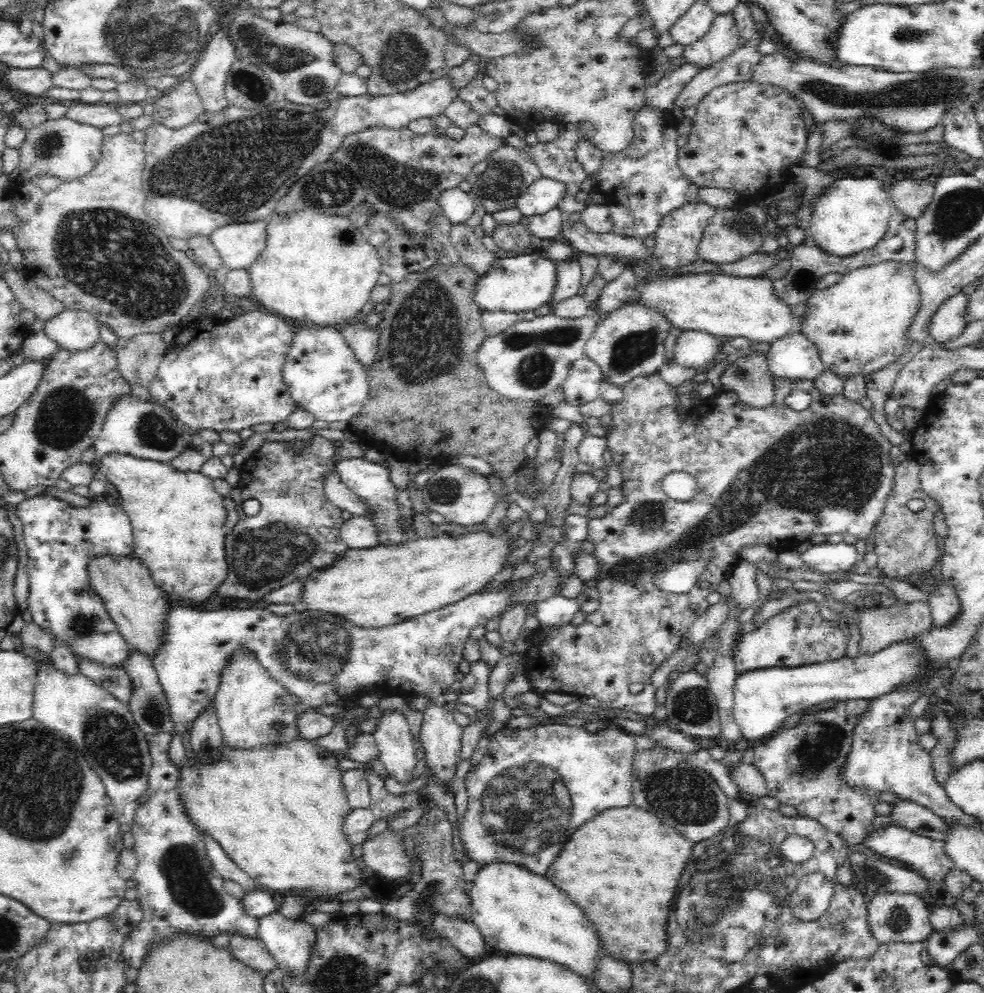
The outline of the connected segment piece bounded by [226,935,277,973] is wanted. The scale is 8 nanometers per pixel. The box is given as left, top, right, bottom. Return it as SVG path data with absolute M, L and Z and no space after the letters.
M240 935L231 936L226 949L236 960L256 971L267 973L277 967L274 957L268 953L268 949L259 938L249 939Z

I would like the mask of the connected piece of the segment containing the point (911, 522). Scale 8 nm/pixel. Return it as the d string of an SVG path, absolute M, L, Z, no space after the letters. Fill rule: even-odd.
M912 454L909 458L899 461L895 467L895 483L892 492L888 495L883 515L876 521L876 526L872 532L870 549L878 557L878 570L885 578L907 579L912 575L917 577L926 574L942 558L939 546L939 537L934 530L933 519L936 508L936 501L928 497L921 489L919 481L919 464L913 459ZM919 498L925 502L924 509L913 512L908 509L907 504L910 500Z

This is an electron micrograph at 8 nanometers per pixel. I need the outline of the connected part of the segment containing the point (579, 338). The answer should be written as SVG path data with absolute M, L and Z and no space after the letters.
M553 312L548 315L523 316L516 324L496 336L487 337L480 345L478 360L485 379L491 387L502 396L514 401L540 401L546 394L557 390L567 379L571 364L584 356L588 339L595 331L599 320L604 320L607 313L594 312L582 318L560 318Z

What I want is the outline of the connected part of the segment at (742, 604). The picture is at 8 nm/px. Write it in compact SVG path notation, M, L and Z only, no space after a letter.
M744 559L737 561L732 573L727 578L732 589L732 597L736 599L739 608L747 609L759 599L759 590L755 577L758 567Z

